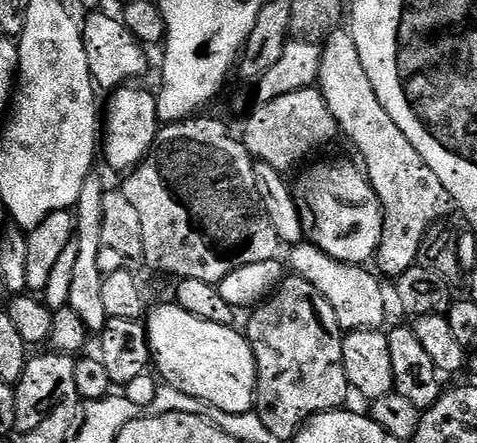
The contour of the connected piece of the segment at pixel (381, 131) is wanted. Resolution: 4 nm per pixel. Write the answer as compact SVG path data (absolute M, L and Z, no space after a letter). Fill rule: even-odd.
M348 30L334 31L322 44L316 87L324 94L328 110L332 110L339 133L347 136L354 143L355 150L366 159L366 179L374 187L382 207L382 237L376 253L377 271L383 277L403 276L417 265L420 242L427 230L445 221L445 216L452 212L448 190L444 190L444 182L436 178L432 166L428 166L424 158L416 154L416 146L404 138L400 126L392 122L388 110L380 106L380 98L376 98L376 90L372 90L372 81L364 70L364 62L360 62L360 50L356 50L354 36Z

